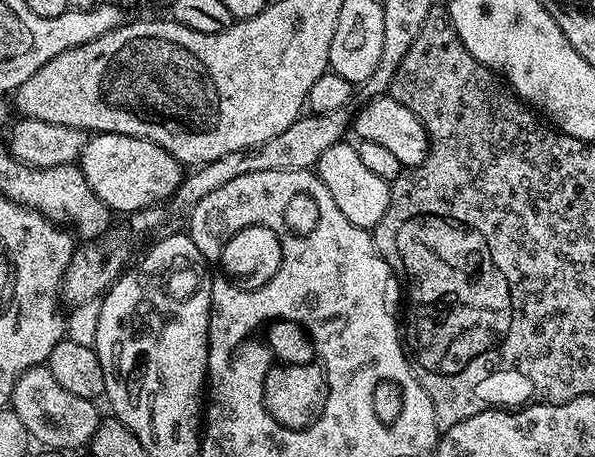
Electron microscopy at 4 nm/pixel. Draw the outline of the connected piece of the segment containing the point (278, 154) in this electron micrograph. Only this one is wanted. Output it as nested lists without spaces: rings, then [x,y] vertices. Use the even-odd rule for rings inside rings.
[[[347,108],[338,111],[326,111],[325,113],[317,113],[315,115],[302,115],[294,123],[290,123],[290,127],[286,127],[286,131],[282,131],[282,135],[274,135],[274,139],[266,139],[266,143],[258,143],[249,149],[242,151],[230,151],[230,155],[222,155],[222,159],[210,162],[209,165],[202,165],[193,168],[191,172],[184,178],[184,182],[176,188],[176,192],[170,198],[170,206],[176,213],[187,214],[198,203],[202,203],[202,199],[206,199],[206,195],[210,195],[210,191],[218,191],[218,187],[222,187],[225,183],[230,183],[230,179],[238,179],[238,175],[250,175],[254,171],[302,171],[303,169],[312,169],[318,159],[322,159],[322,154],[330,147],[334,147],[334,143],[345,140],[346,134],[350,129],[350,113]]]

